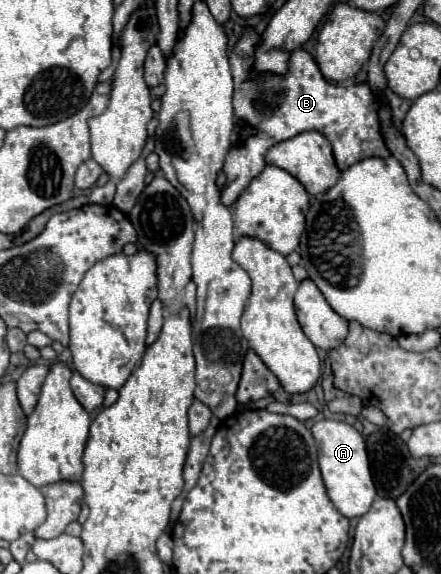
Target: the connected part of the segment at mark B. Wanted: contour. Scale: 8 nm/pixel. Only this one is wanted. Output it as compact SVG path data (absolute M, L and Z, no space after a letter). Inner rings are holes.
M250 29L244 31L242 39L230 53L230 67L234 75L234 113L236 117L256 127L256 135L246 139L242 145L230 149L224 161L226 185L220 189L222 203L230 207L238 195L250 185L250 181L264 169L266 151L304 131L320 131L330 139L334 149L334 159L338 167L344 171L350 165L358 163L366 157L388 157L382 143L382 135L378 131L378 103L372 95L368 83L350 85L350 87L336 87L328 83L318 65L314 63L312 55L304 49L296 49L290 57L290 71L286 75L254 75L252 73L252 57L254 45L258 43L258 35Z

